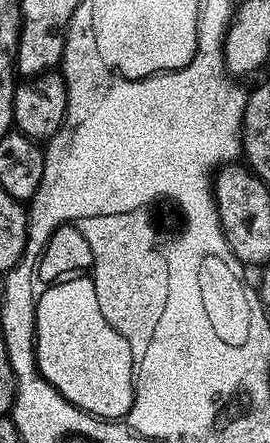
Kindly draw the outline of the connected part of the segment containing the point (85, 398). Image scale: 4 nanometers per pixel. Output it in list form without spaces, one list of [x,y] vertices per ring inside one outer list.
[[[50,286],[50,294],[42,298],[42,310],[35,310],[35,335],[39,372],[74,406],[105,416],[122,414],[130,405],[126,342],[102,323],[90,286]]]

